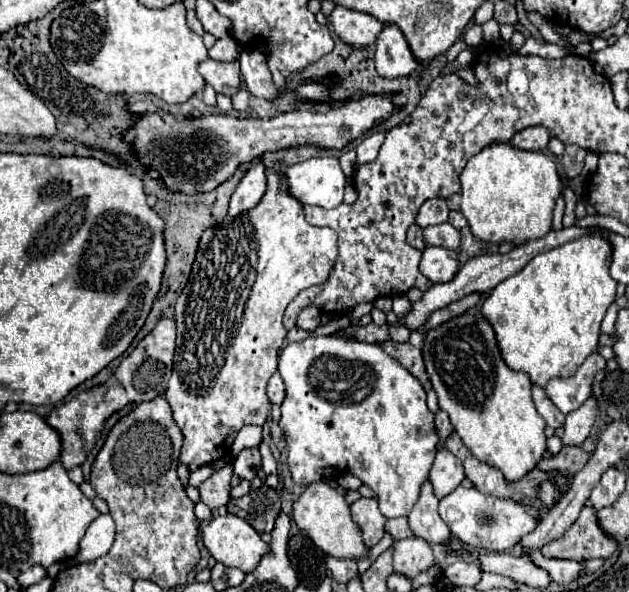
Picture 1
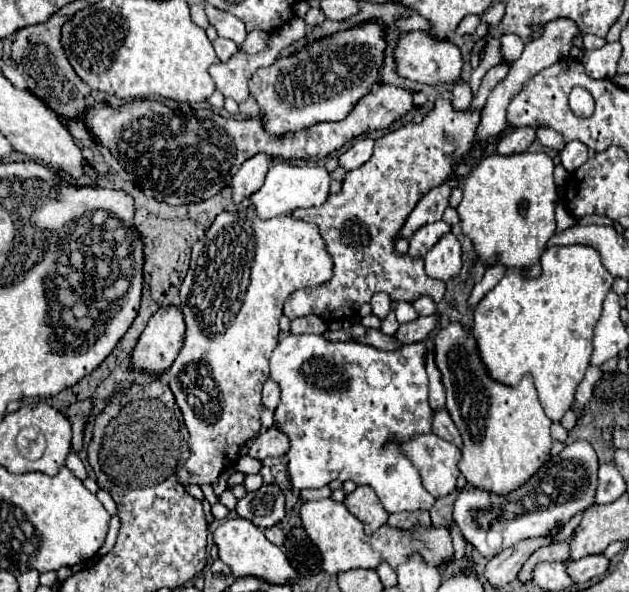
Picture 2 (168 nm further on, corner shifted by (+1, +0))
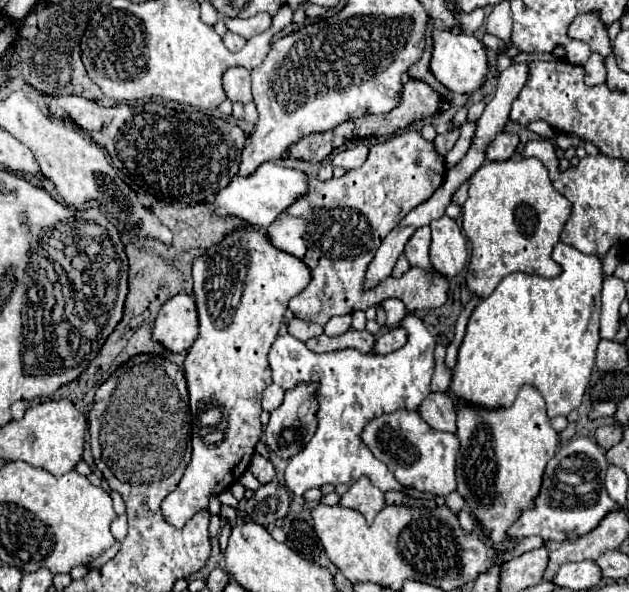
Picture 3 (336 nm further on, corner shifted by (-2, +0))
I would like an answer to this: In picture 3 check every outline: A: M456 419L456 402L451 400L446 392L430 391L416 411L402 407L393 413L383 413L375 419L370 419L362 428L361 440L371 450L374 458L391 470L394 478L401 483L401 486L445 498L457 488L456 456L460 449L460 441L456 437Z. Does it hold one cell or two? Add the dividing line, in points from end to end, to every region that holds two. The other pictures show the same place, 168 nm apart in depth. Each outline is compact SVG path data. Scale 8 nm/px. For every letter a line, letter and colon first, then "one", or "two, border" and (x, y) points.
A: two, border (418, 410), (418, 414), (433, 428), (455, 434)

